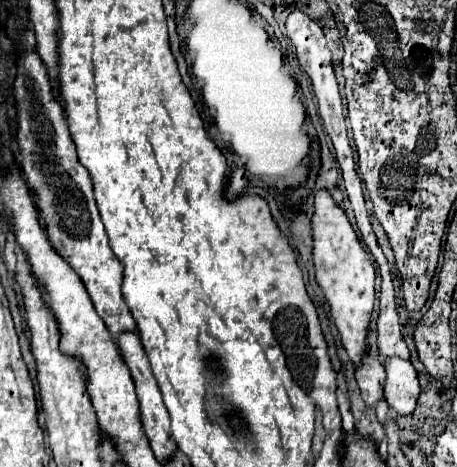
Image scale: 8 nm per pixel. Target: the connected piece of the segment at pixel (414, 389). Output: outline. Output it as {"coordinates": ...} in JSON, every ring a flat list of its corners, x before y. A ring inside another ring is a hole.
{"coordinates":[[386,358,384,368,388,376,384,384,384,398,388,406,398,416,412,414,420,396,420,384,414,366,402,358]]}

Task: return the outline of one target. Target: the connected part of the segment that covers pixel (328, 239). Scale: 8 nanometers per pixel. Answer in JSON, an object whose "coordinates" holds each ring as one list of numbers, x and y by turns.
{"coordinates":[[320,190,316,194,316,212,312,216,314,232,314,266,316,282,320,284,332,312,332,320,342,336,342,344,350,360,360,366,362,354,368,350,368,330,374,312,374,266,372,258,362,248,352,224,348,222,344,210,334,202,334,198]]}

